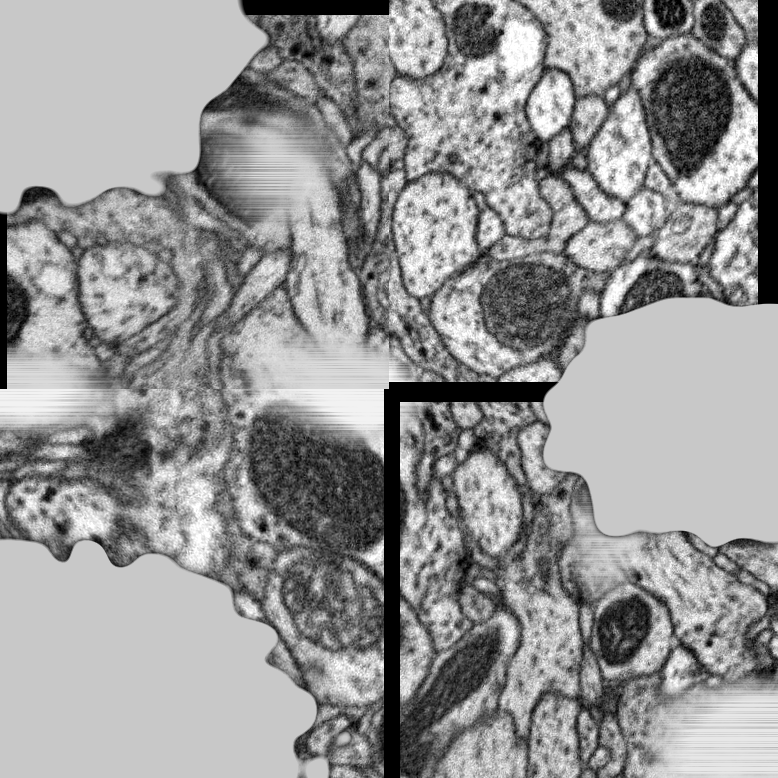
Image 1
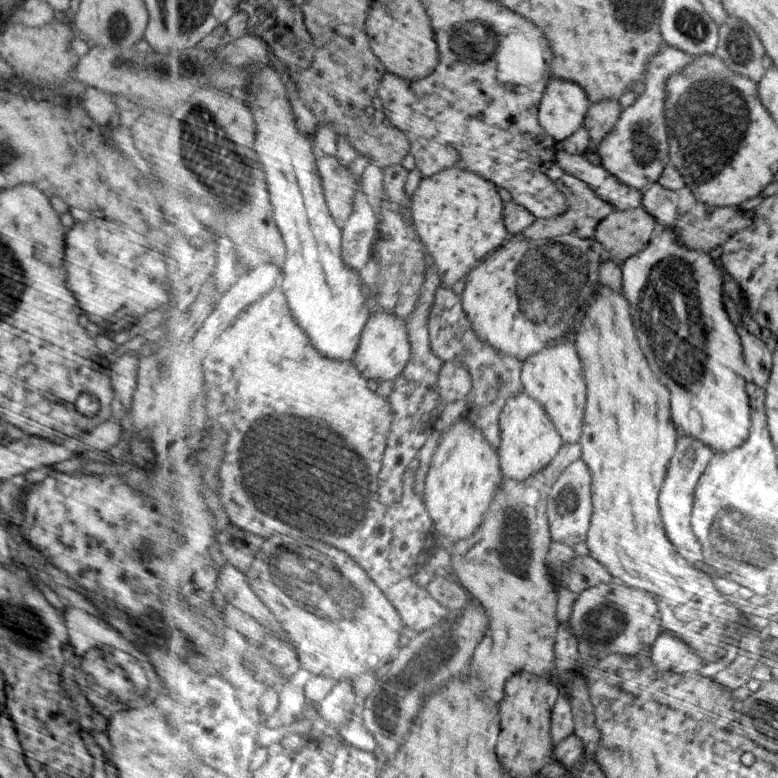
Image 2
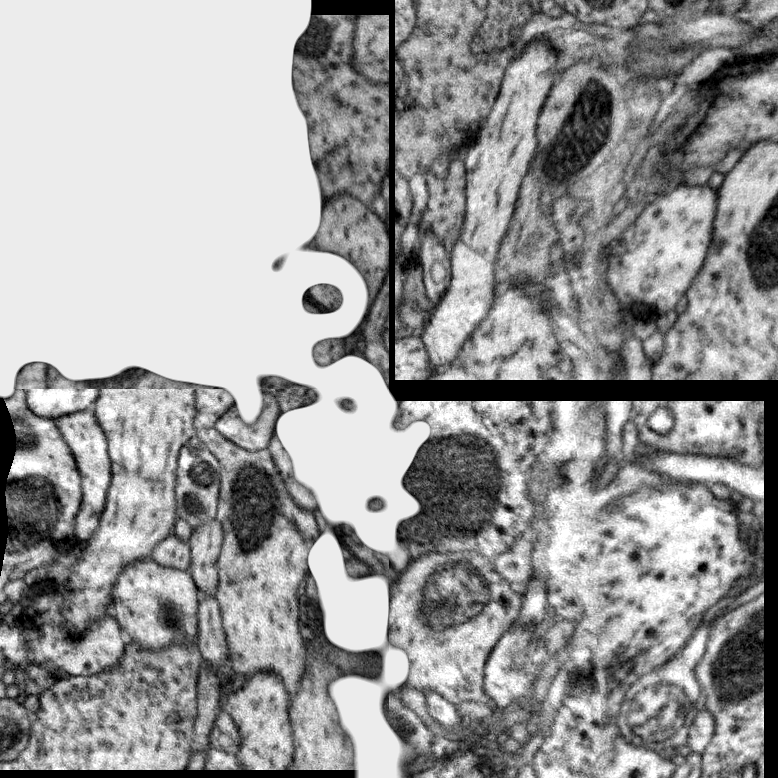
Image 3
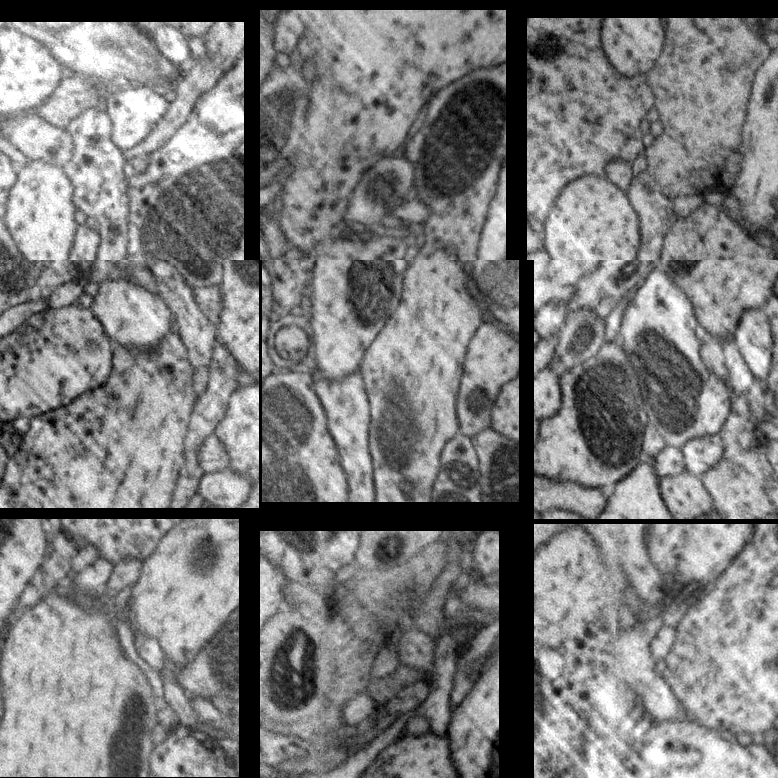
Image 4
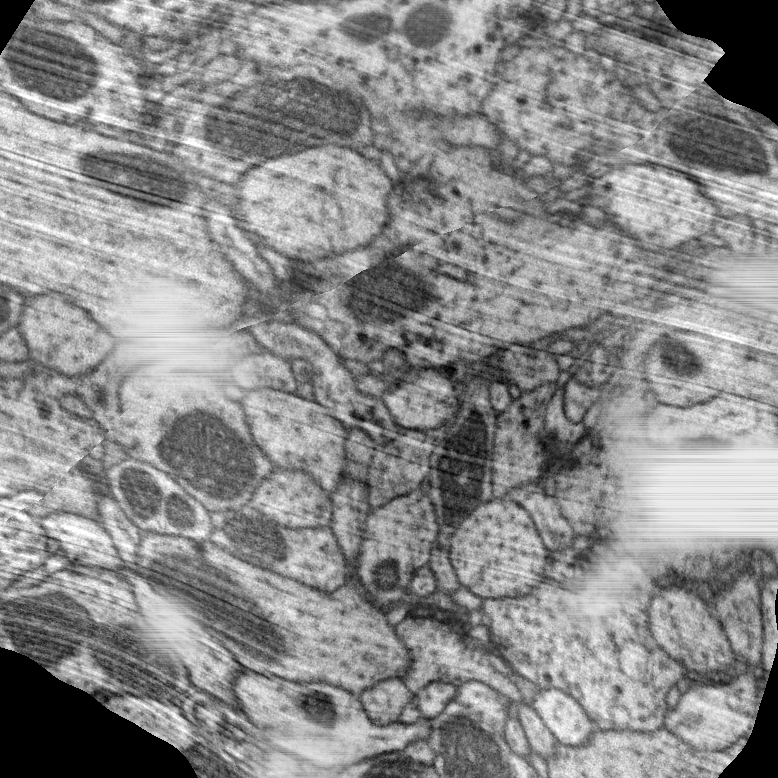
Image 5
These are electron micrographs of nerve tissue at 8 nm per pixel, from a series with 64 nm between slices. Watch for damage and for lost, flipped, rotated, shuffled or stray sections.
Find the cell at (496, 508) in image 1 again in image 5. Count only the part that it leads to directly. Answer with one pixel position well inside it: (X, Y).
(292, 430)

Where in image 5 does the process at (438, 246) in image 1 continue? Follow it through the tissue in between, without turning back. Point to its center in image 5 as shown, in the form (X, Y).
(497, 552)

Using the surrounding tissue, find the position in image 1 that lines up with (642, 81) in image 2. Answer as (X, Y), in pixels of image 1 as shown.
(623, 67)

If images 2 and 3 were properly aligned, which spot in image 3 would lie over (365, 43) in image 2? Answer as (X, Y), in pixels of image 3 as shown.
(413, 35)

